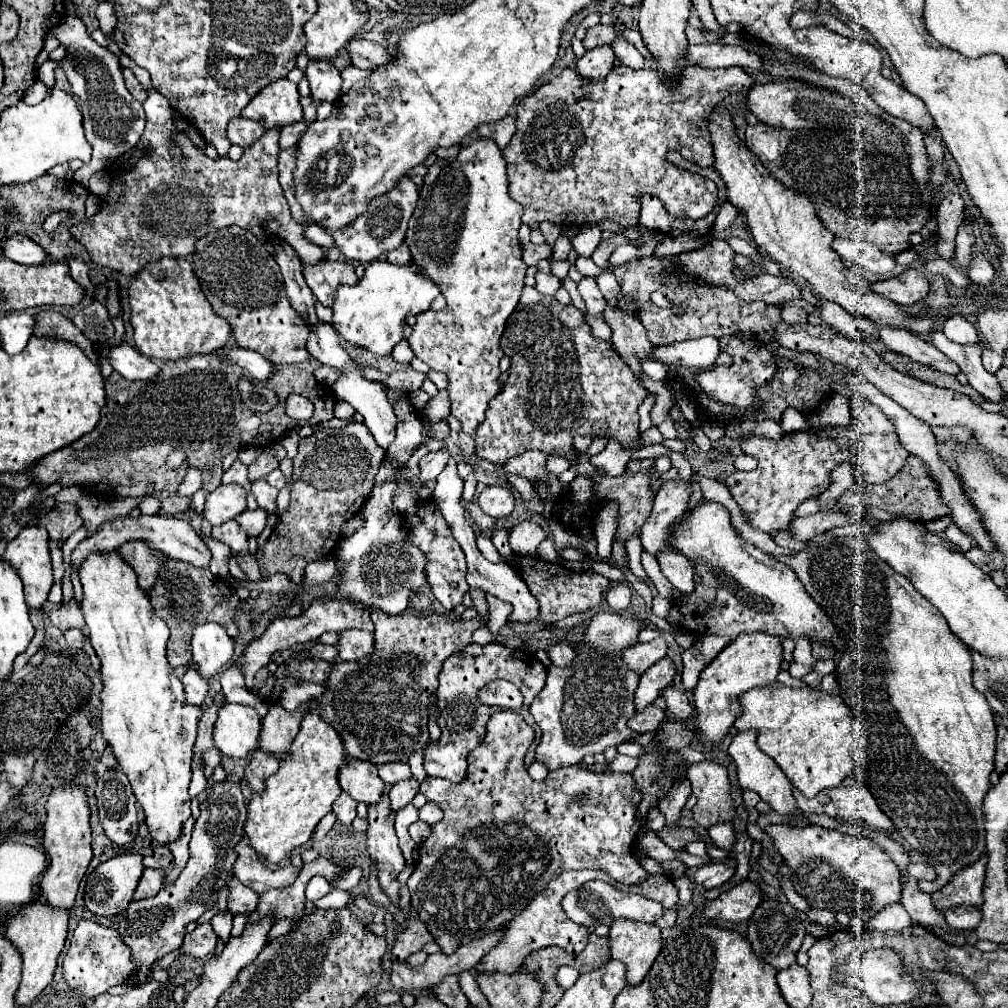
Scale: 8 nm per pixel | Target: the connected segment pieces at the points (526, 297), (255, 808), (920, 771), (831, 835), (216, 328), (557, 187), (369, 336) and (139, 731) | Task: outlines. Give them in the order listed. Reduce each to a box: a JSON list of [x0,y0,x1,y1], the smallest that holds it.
[[474,287,656,543],[244,699,346,863],[778,533,996,893],[766,825,902,913],[130,259,232,359],[504,65,752,229],[334,261,440,355],[80,551,202,845]]

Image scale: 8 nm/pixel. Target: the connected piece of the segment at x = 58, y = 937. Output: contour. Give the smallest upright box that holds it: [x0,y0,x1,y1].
[4,901,68,1007]

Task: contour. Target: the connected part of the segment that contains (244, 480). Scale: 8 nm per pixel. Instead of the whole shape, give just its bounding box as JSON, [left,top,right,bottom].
[222,459,250,489]

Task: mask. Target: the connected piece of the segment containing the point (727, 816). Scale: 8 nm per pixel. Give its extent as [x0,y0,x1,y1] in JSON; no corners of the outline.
[688,761,734,829]

